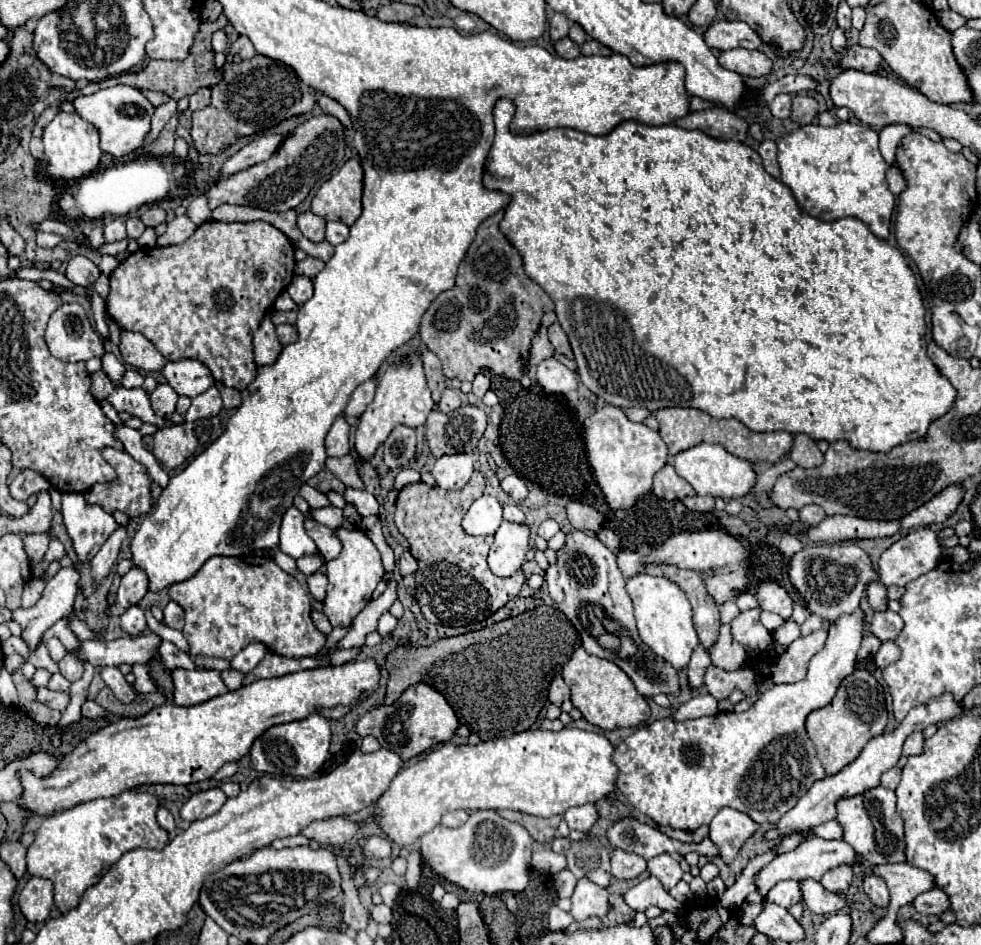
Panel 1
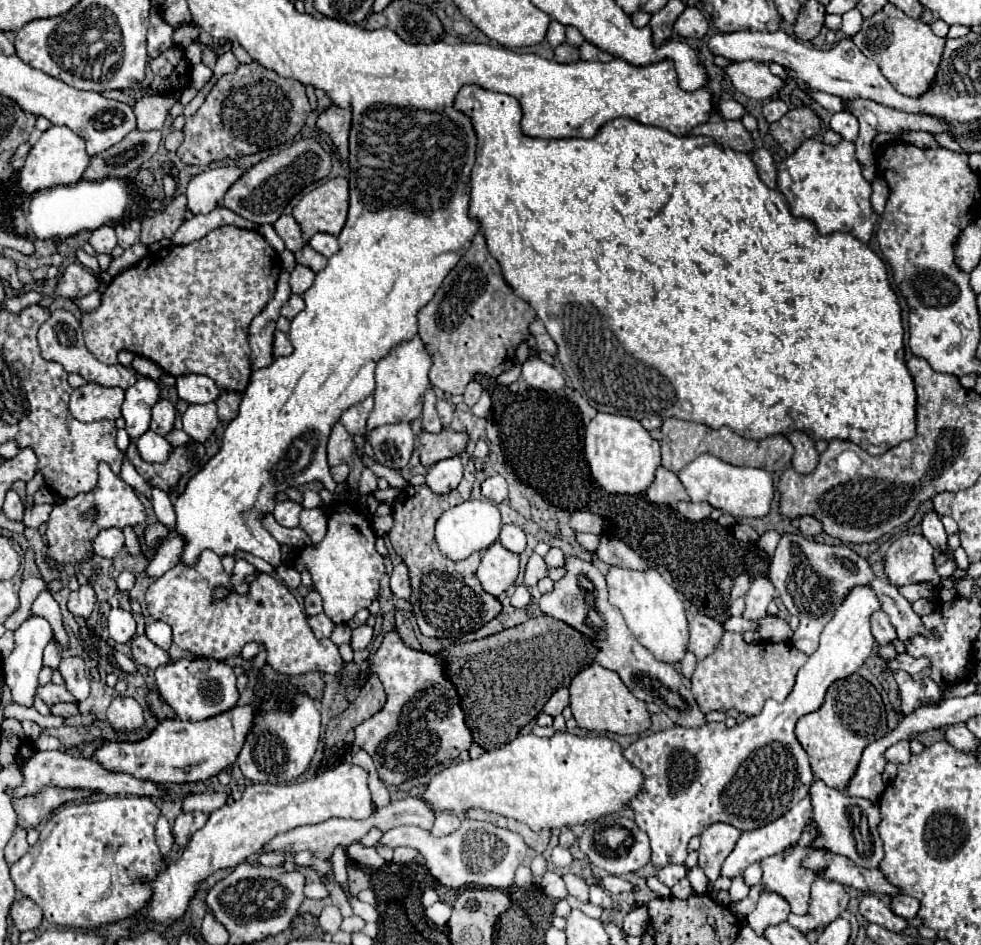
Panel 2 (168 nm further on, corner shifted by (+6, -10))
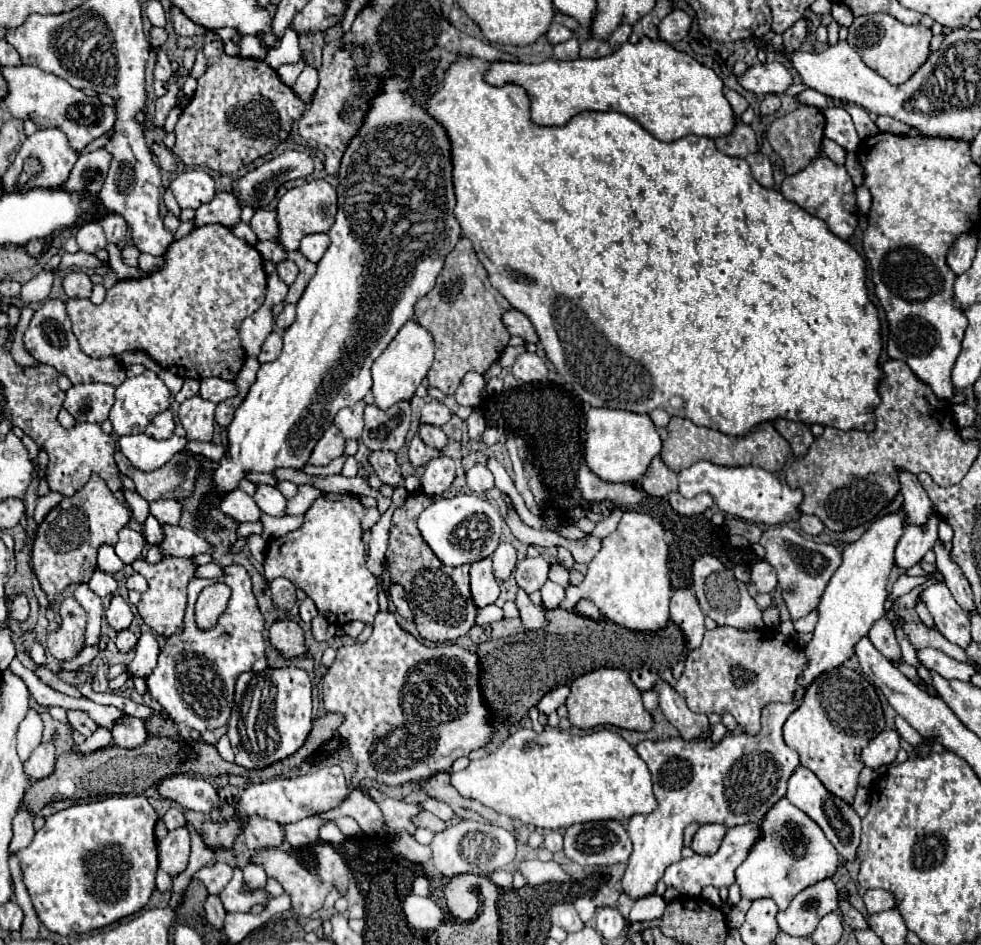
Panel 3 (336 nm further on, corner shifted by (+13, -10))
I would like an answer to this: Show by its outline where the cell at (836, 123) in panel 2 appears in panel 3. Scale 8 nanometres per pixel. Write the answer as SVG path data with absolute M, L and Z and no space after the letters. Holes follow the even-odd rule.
M835 106L825 108L823 114L825 114L825 136L837 142L839 146L843 146L847 152L857 150L859 138L851 116L843 108L835 108Z

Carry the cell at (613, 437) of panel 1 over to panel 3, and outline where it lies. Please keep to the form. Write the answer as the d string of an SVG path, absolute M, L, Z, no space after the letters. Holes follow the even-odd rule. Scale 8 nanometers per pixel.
M591 408L585 420L585 436L585 462L589 470L601 480L615 484L637 484L651 460L661 452L661 438L647 414Z

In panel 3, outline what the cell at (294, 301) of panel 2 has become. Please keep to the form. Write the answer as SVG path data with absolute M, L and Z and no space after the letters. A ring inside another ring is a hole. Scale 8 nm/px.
M285 304L283 312L277 316L277 328L279 328L279 332L283 332L293 320L295 320L295 306L293 304Z

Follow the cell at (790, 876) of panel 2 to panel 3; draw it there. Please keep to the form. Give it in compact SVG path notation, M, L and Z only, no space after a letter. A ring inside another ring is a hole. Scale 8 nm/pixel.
M781 798L761 822L763 838L753 846L747 860L735 870L741 896L749 900L771 898L785 910L789 902L811 882L831 878L839 866L839 854L825 838L823 830L787 798Z

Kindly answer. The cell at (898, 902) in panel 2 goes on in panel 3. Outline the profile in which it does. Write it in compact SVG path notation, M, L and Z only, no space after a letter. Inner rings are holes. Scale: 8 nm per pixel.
M867 890L863 900L865 900L865 906L867 906L869 914L891 910L891 908L897 906L895 896L891 892L887 892L887 890Z

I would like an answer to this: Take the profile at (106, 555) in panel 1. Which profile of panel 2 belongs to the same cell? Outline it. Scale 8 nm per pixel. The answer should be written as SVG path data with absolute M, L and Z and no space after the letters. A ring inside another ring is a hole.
M92 584L82 586L78 592L70 592L68 596L68 612L72 616L82 616L84 620L90 618L94 604L96 604L96 594L94 594Z

